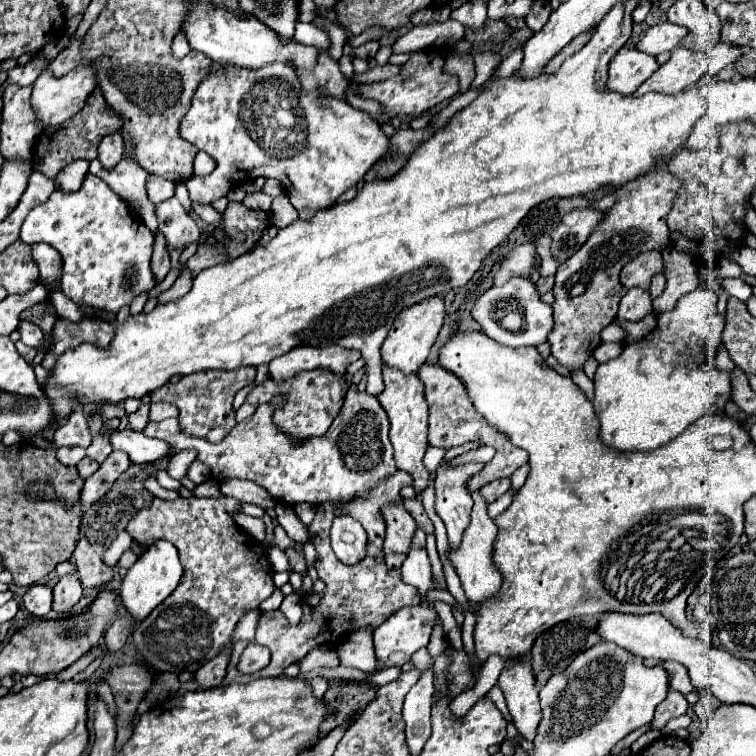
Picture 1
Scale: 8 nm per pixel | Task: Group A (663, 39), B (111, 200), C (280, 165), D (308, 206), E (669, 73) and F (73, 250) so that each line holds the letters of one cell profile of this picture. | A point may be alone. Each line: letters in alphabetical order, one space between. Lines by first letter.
A
B F
C D
E

